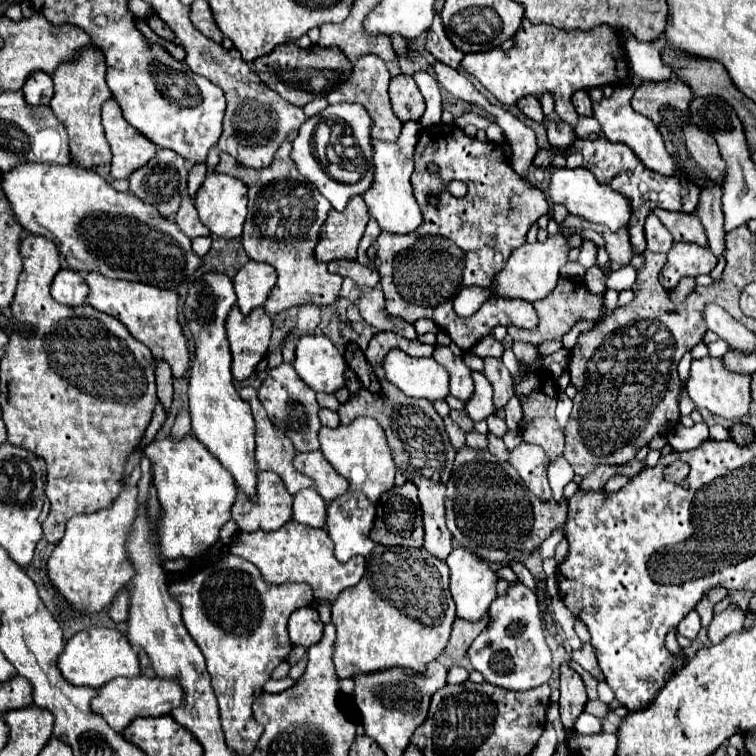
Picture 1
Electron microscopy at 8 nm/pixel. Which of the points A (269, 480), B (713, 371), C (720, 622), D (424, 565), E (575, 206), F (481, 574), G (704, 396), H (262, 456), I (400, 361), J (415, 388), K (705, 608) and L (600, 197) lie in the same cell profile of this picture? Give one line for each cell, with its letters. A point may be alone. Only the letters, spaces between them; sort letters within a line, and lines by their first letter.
A
B G
C
D
E L
F
H
I J
K

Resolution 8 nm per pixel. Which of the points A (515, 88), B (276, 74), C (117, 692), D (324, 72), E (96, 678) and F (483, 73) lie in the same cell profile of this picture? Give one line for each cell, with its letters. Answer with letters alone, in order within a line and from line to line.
A F
B D
C
E

